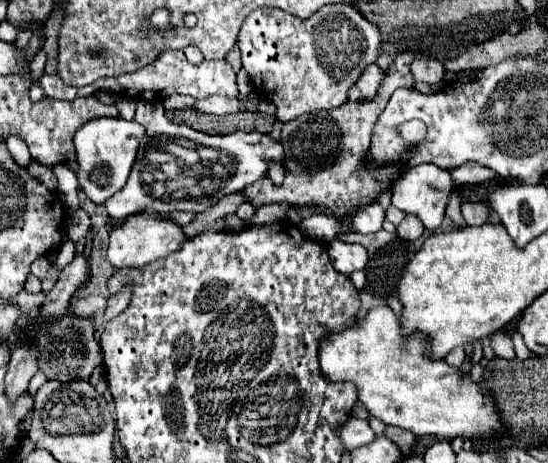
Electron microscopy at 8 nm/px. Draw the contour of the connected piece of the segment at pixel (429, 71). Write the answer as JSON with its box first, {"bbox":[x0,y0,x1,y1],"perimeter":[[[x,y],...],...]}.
{"bbox":[411,59,445,83],"perimeter":[[[415,59],[411,71],[415,81],[421,83],[439,83],[445,75],[445,67],[435,59]]]}

